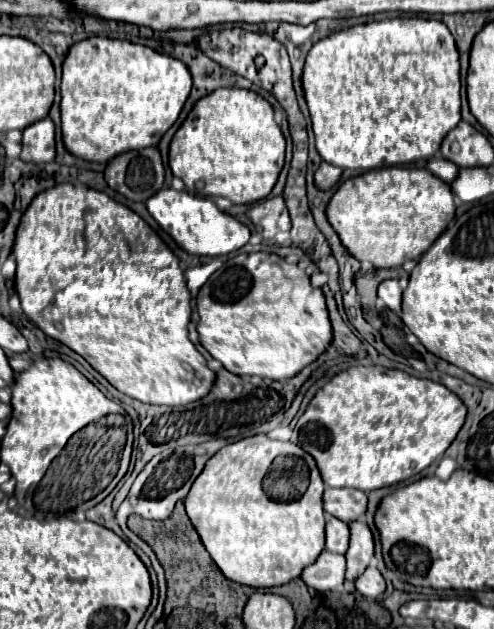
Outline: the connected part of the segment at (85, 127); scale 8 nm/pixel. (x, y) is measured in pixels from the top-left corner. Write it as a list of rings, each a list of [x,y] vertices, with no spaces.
[[[91,36],[76,43],[66,59],[60,83],[62,103],[62,133],[66,149],[86,161],[110,161],[128,149],[156,147],[162,135],[176,123],[192,89],[192,75],[188,67],[176,57],[158,53],[146,45],[130,41]]]

